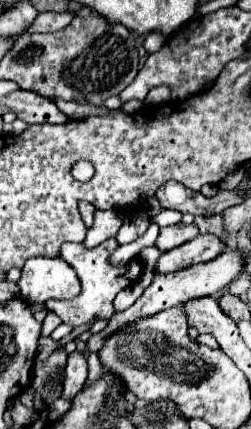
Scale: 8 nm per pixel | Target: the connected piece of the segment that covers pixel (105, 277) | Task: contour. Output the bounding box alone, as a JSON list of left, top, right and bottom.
[45,239,139,327]

